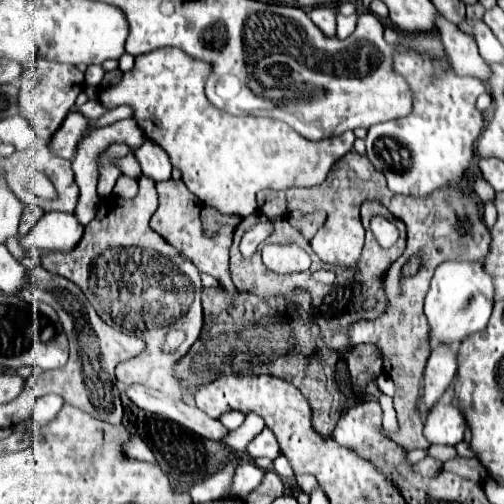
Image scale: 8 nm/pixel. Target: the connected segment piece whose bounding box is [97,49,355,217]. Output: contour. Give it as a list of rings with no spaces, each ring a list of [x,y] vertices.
[[[155,49],[151,53],[135,57],[135,67],[123,73],[123,79],[115,87],[99,87],[97,99],[105,109],[119,105],[129,105],[133,109],[133,119],[147,139],[157,143],[167,155],[175,169],[181,171],[181,179],[187,189],[199,197],[205,205],[229,213],[247,217],[255,213],[255,193],[261,189],[287,189],[287,187],[313,187],[319,185],[333,163],[337,163],[345,153],[353,149],[355,135],[347,131],[339,137],[309,141],[295,133],[287,123],[267,117],[233,117],[227,111],[219,111],[205,97],[205,79],[211,71],[209,63],[197,61],[183,53],[181,49]]]

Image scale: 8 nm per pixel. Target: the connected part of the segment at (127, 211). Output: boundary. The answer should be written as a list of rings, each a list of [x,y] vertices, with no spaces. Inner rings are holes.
[[[139,177],[139,191],[133,199],[114,197],[97,206],[95,219],[87,223],[85,237],[69,255],[47,255],[37,257],[39,265],[49,273],[71,279],[87,297],[91,305],[97,305],[99,315],[125,329],[141,331],[145,349],[135,357],[115,367],[117,381],[123,385],[141,383],[157,391],[160,397],[181,397],[181,385],[173,379],[173,363],[179,361],[191,343],[199,339],[203,327],[201,313],[201,273],[195,265],[179,255],[161,235],[149,227],[149,213],[157,209],[156,182],[150,177]],[[169,329],[183,329],[185,341],[179,351],[165,353],[163,341]]]

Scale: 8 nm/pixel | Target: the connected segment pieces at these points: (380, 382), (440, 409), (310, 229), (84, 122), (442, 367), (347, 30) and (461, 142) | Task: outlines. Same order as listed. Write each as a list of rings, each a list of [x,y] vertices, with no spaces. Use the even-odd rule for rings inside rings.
[[[379,375],[377,379],[375,379],[375,383],[377,383],[377,387],[379,387],[379,391],[381,393],[385,393],[385,395],[389,395],[389,397],[393,397],[393,393],[395,393],[395,385],[393,385],[393,381],[391,381],[391,377],[389,375]]]
[[[437,403],[427,415],[423,435],[429,443],[457,445],[459,441],[463,441],[465,429],[467,429],[467,423],[457,405]]]
[[[299,211],[289,213],[289,223],[293,227],[301,229],[301,233],[305,235],[305,239],[313,239],[313,235],[323,225],[323,221],[325,221],[325,213],[311,213],[311,215],[303,215]]]
[[[71,111],[67,119],[63,119],[63,127],[59,127],[59,131],[55,133],[55,139],[51,139],[49,149],[53,151],[53,155],[59,155],[61,159],[73,159],[81,137],[89,129],[89,119],[77,111]]]
[[[439,345],[431,351],[425,375],[423,375],[423,397],[421,397],[421,413],[425,415],[445,393],[457,373],[457,357],[455,347]]]
[[[353,13],[353,15],[349,15],[349,17],[343,17],[343,15],[339,15],[336,17],[337,21],[337,30],[336,36],[339,39],[345,39],[353,33],[353,27],[355,27],[355,23],[357,23],[357,13]]]
[[[395,57],[395,73],[401,73],[413,91],[413,111],[395,121],[385,121],[369,127],[367,133],[367,157],[381,171],[389,183],[389,189],[399,195],[429,195],[431,191],[437,191],[441,187],[453,185],[461,181],[471,165],[471,159],[475,155],[475,141],[479,139],[483,131],[483,115],[477,111],[475,101],[485,91],[485,85],[481,79],[475,77],[457,77],[451,71],[441,71],[431,67],[431,63],[413,59],[413,57]]]

